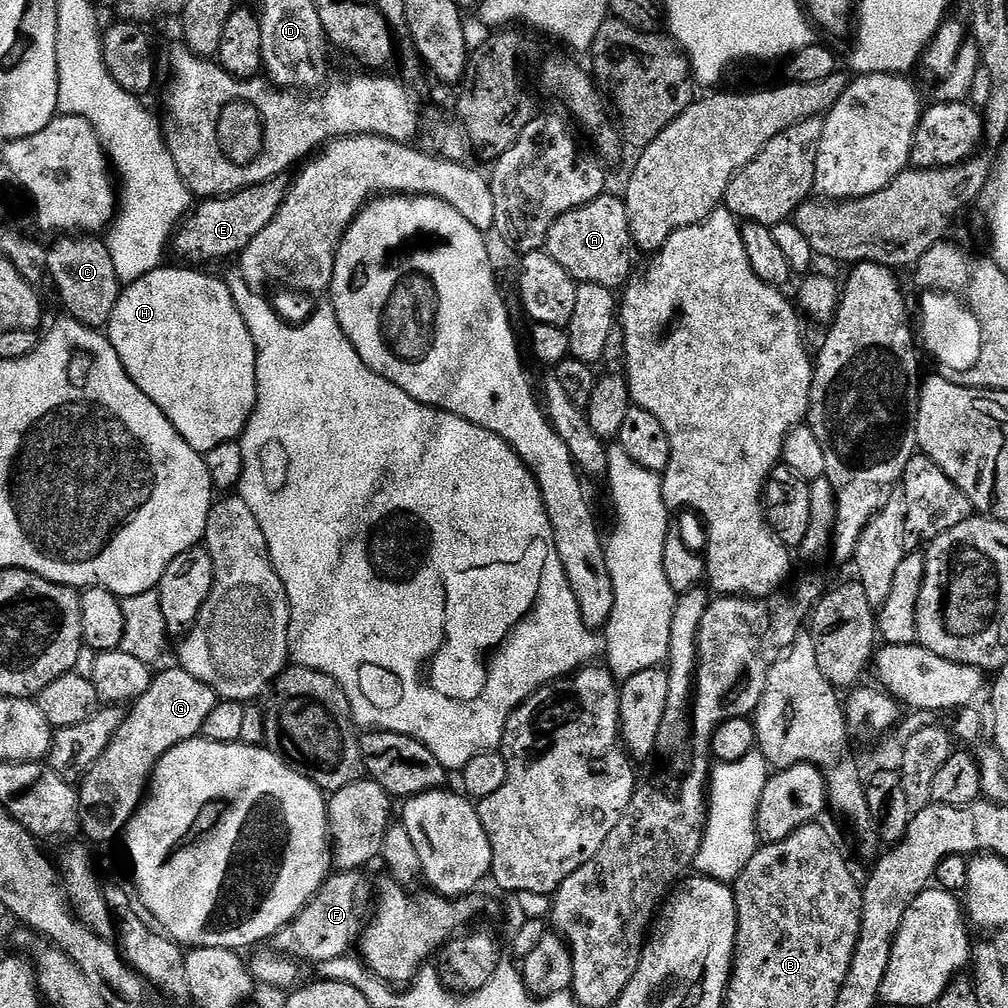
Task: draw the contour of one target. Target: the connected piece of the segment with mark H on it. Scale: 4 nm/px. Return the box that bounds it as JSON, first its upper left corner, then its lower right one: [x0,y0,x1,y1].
[106,266,256,454]

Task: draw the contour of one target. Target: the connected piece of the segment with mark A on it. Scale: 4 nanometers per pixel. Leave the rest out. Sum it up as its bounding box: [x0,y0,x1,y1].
[546,194,633,286]

